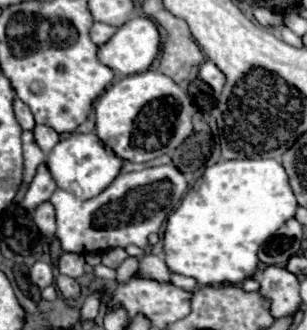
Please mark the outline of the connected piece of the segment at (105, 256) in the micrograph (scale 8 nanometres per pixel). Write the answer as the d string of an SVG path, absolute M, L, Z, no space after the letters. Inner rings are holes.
M114 248L102 253L101 262L107 267L117 269L121 263L128 257L128 254L123 248Z

